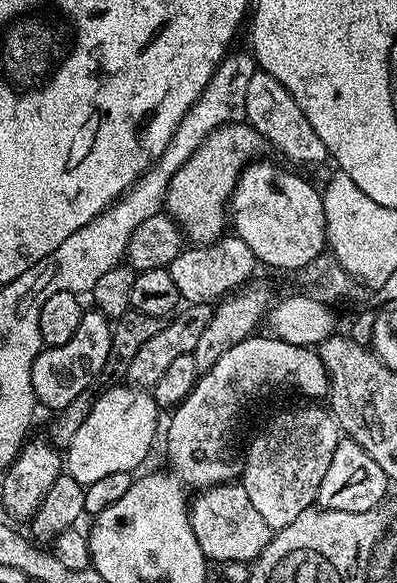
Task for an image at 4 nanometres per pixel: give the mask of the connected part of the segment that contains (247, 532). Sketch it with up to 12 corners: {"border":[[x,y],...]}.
{"border":[[239,483],[210,485],[189,518],[210,562],[252,563],[271,536]]}

